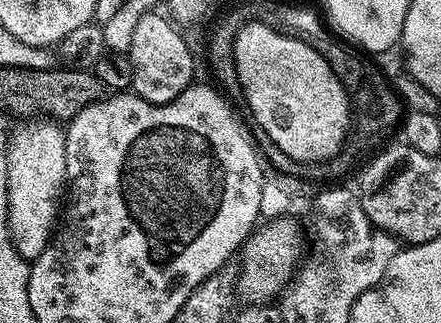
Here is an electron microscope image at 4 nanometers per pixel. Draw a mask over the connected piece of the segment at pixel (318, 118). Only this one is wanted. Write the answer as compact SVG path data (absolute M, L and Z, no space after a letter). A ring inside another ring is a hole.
M248 22L237 32L234 38L234 64L235 70L238 74L238 85L240 95L244 98L245 104L249 107L249 112L253 115L251 118L253 124L258 124L267 132L268 137L279 146L280 150L295 161L298 162L324 162L331 159L333 156L342 150L343 145L346 143L347 137L350 135L351 126L349 130L349 100L351 104L350 93L341 84L340 78L333 73L333 68L328 62L325 61L322 53L316 52L311 46L303 41L296 40L295 38L288 37L287 34L281 34L272 29L271 26L258 22Z

